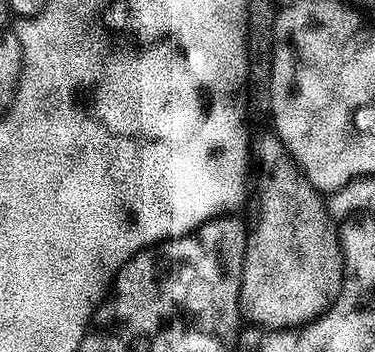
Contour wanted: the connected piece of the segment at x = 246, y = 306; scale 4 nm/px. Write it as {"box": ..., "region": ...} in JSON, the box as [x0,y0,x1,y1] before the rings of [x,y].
{"box":[241,134,343,331],"region":[[[276,134],[256,136],[255,142],[252,144],[251,151],[255,156],[255,163],[261,166],[261,176],[257,179],[257,191],[261,194],[261,204],[257,207],[257,220],[254,221],[253,227],[248,228],[247,238],[245,240],[245,256],[243,257],[243,277],[241,278],[241,314],[252,326],[273,331],[285,331],[288,327],[292,329],[300,329],[306,323],[312,323],[314,319],[320,319],[326,311],[329,310],[329,304],[337,298],[341,291],[341,276],[343,268],[341,265],[341,240],[339,238],[338,228],[335,226],[334,220],[326,210],[326,200],[311,186],[307,181],[307,177],[301,171],[289,156],[288,149],[281,144]]]}

